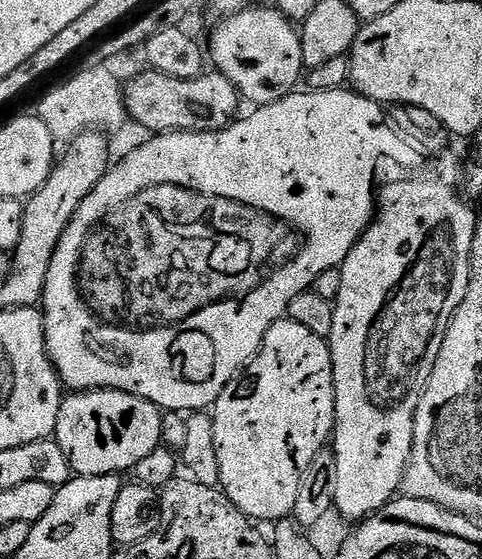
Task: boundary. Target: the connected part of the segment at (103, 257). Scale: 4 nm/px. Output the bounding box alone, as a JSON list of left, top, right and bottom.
[43,88,387,412]

